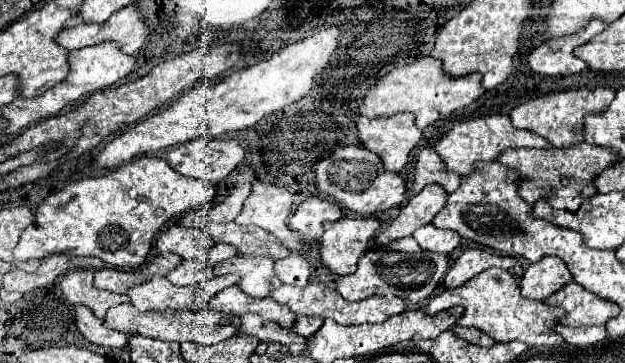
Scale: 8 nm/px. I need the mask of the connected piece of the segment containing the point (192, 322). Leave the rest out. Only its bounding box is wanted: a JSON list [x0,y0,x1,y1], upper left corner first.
[104,304,240,344]

